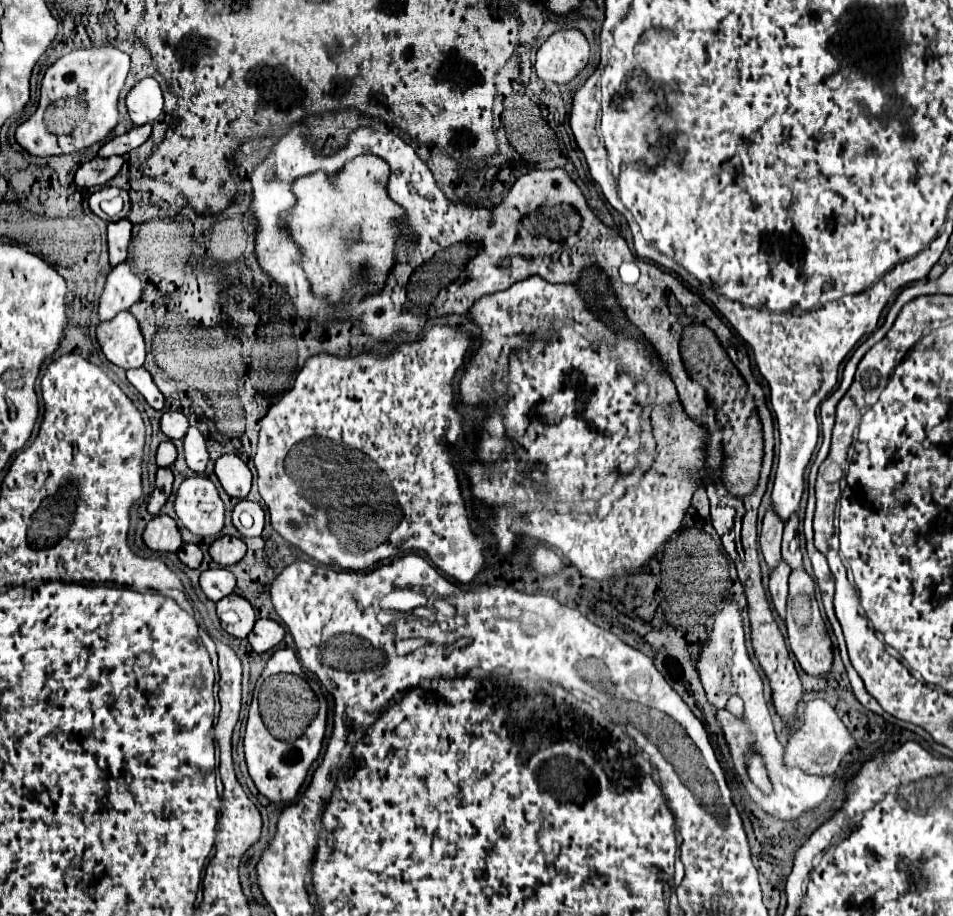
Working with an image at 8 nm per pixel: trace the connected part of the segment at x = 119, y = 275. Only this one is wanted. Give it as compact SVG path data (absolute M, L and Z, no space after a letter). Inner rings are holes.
M123 262L115 266L107 276L107 284L99 300L99 320L111 320L119 312L129 310L135 302L139 302L141 294L143 282L131 270L131 264Z

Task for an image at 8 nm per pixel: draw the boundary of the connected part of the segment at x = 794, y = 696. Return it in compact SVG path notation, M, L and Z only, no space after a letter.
M743 528L741 532L741 548L743 548L743 558L737 554L737 550L733 548L735 544L731 542L731 538L725 538L725 546L727 546L727 552L731 554L735 566L737 566L737 572L739 572L739 580L745 588L745 594L747 594L747 602L749 602L749 620L751 620L751 640L753 640L753 650L755 650L755 656L763 668L763 672L767 674L769 682L771 682L771 690L773 690L773 704L777 708L777 712L783 716L783 720L787 722L793 722L795 720L795 708L797 708L797 702L801 700L801 694L803 694L803 686L801 686L801 680L797 676L797 670L795 670L795 664L793 660L789 658L789 652L787 652L787 646L785 646L785 638L771 614L771 606L767 602L767 596L765 596L765 590L763 590L763 584L761 584L761 568L759 568L759 558L757 558L757 532L755 528Z

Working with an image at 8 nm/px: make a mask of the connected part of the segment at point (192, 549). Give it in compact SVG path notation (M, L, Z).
M183 544L181 550L177 552L177 556L189 568L199 568L199 564L203 560L203 552L201 552L201 548L197 544Z

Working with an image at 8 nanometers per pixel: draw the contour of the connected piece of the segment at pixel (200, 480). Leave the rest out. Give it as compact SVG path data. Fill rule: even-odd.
M205 476L183 480L175 500L175 512L185 528L197 536L217 536L225 524L225 504L215 484ZM199 504L215 504L215 510L203 512Z

